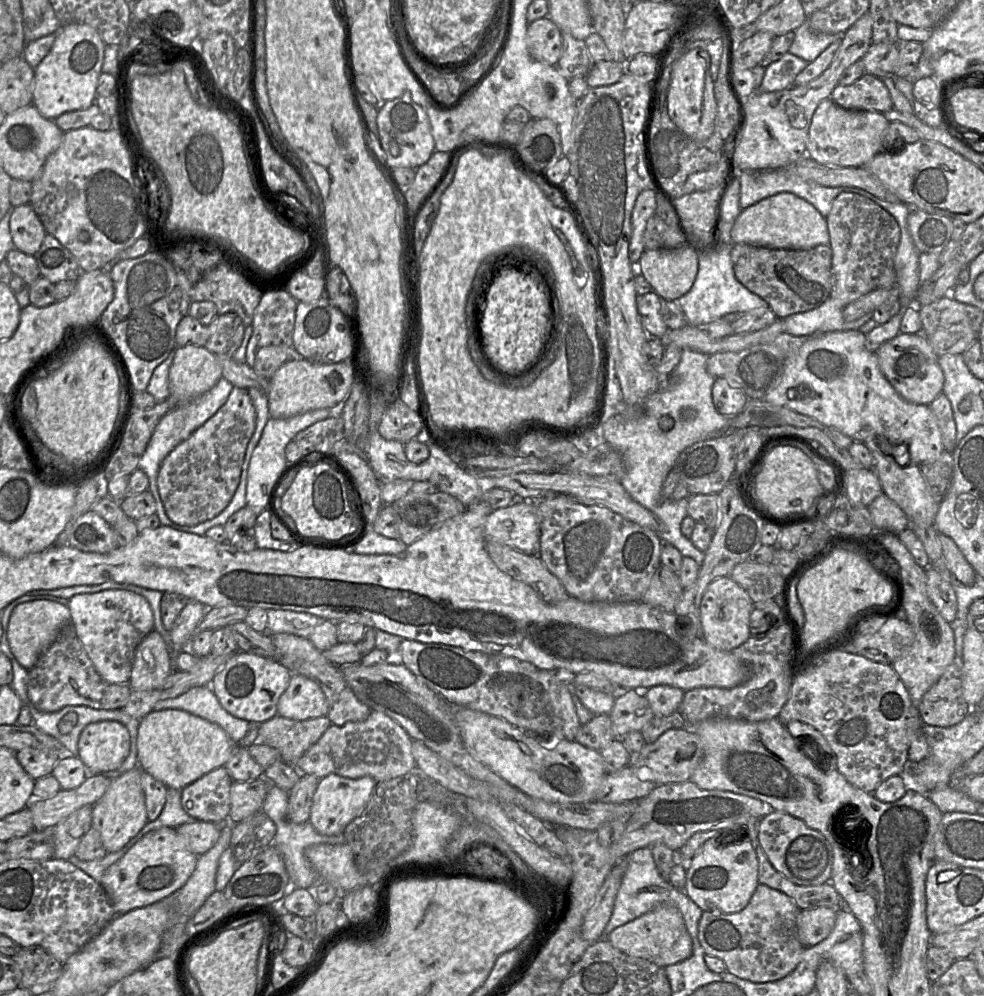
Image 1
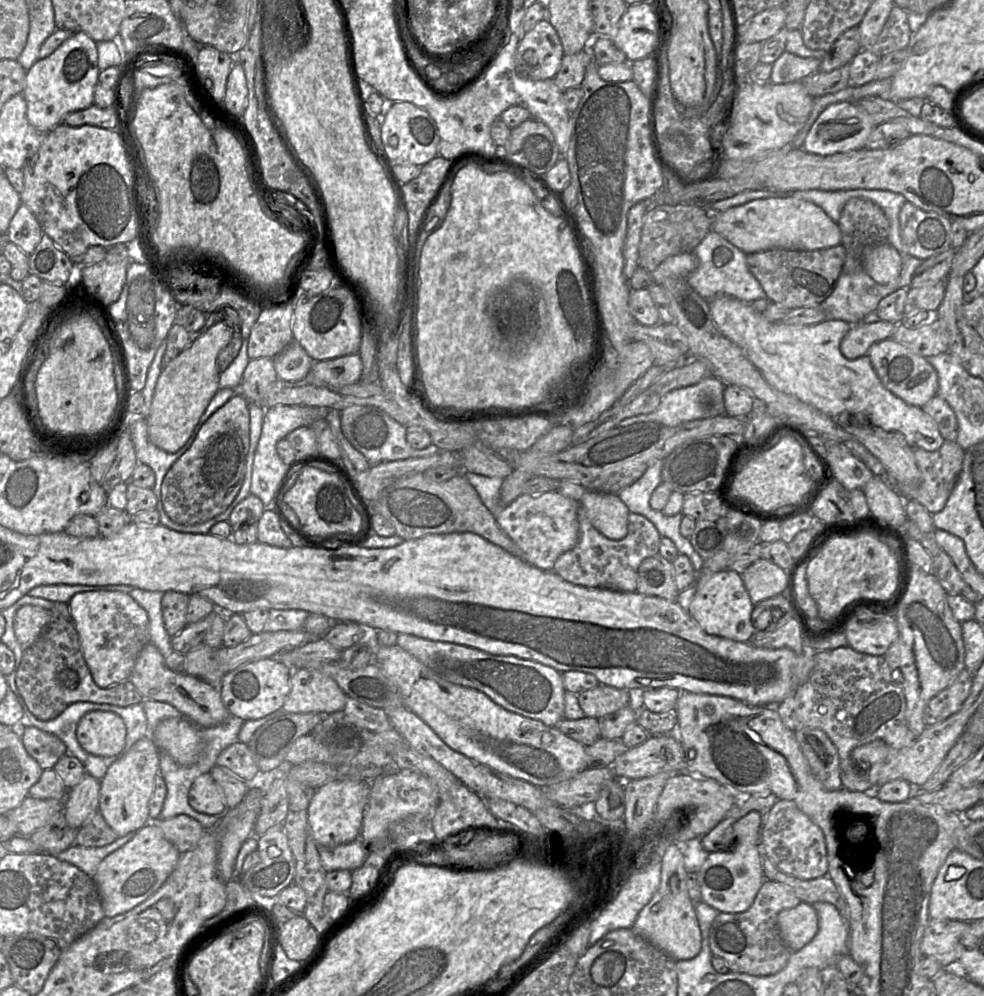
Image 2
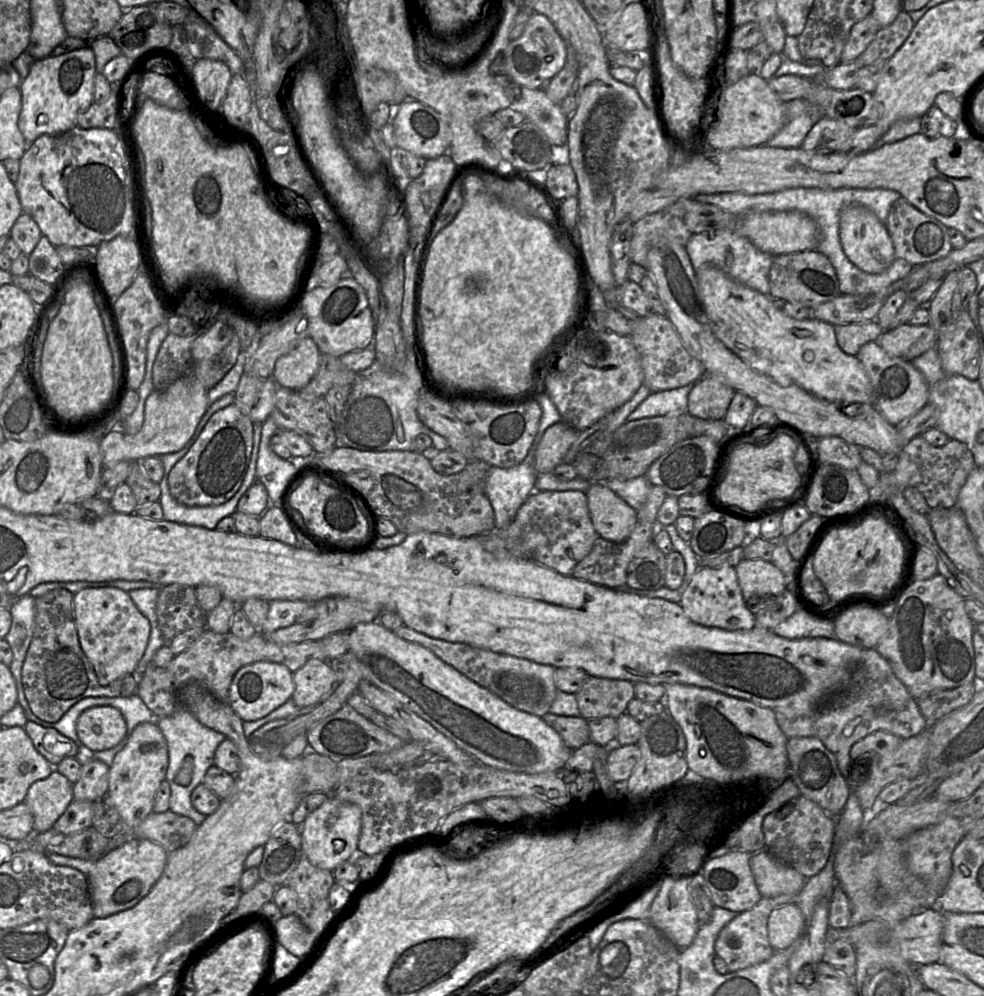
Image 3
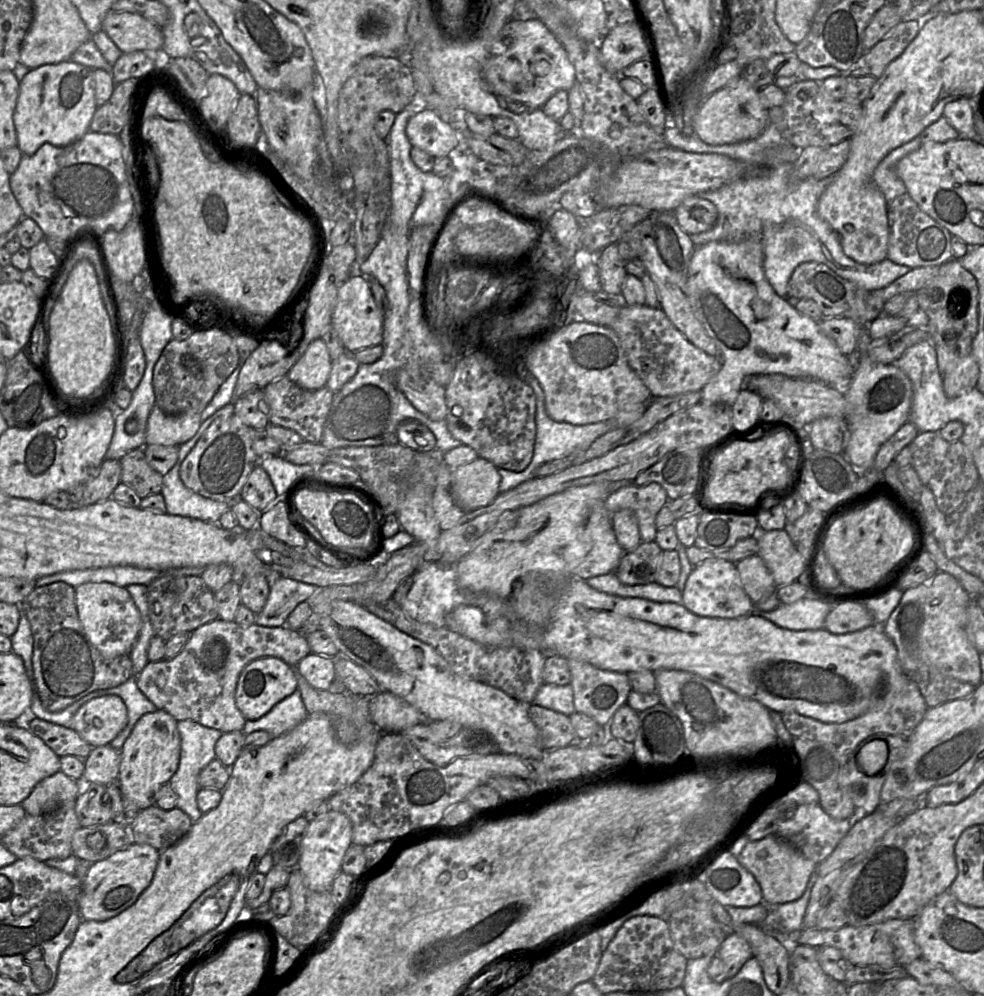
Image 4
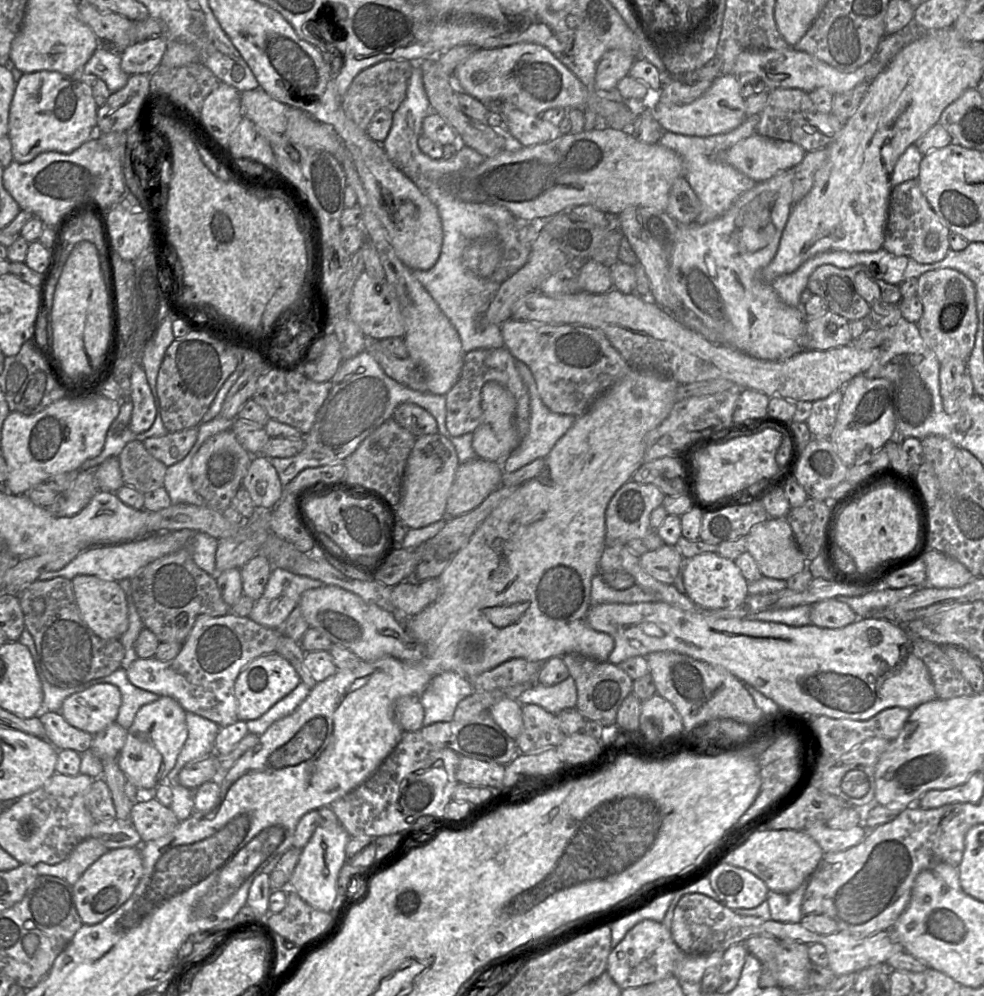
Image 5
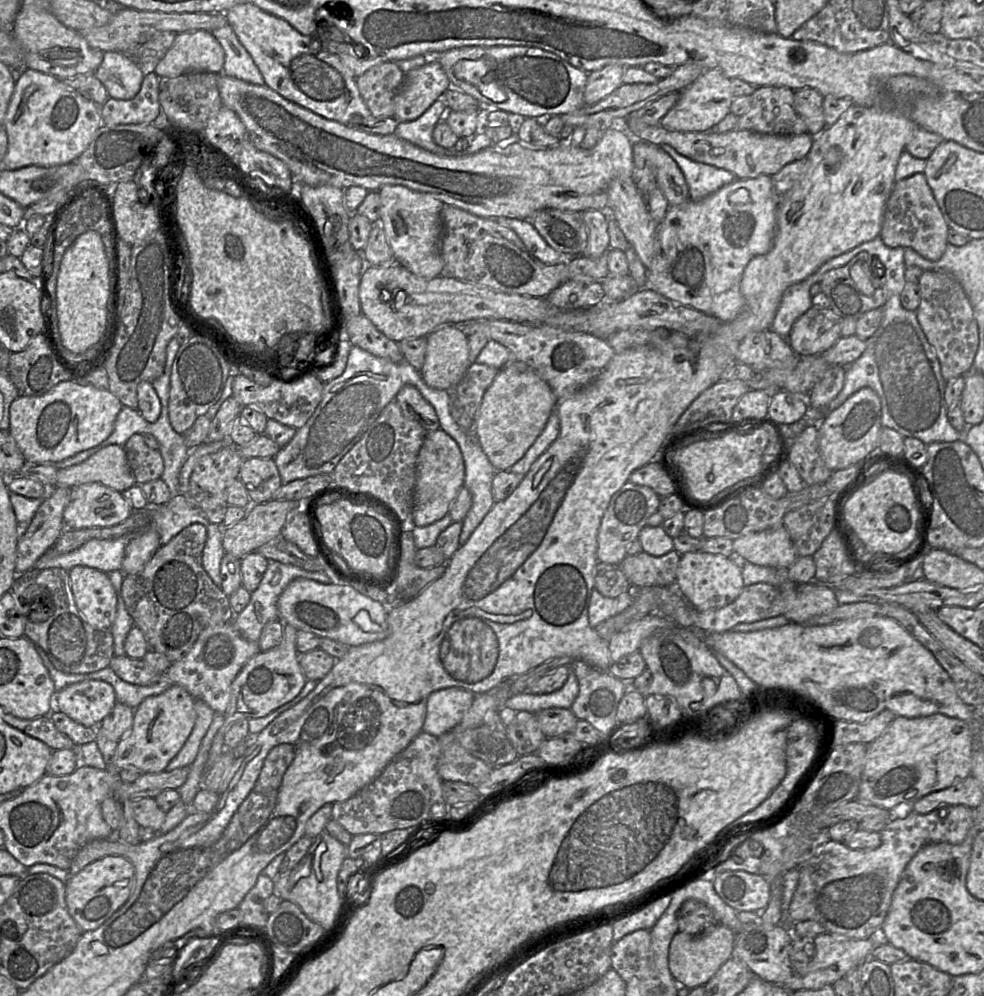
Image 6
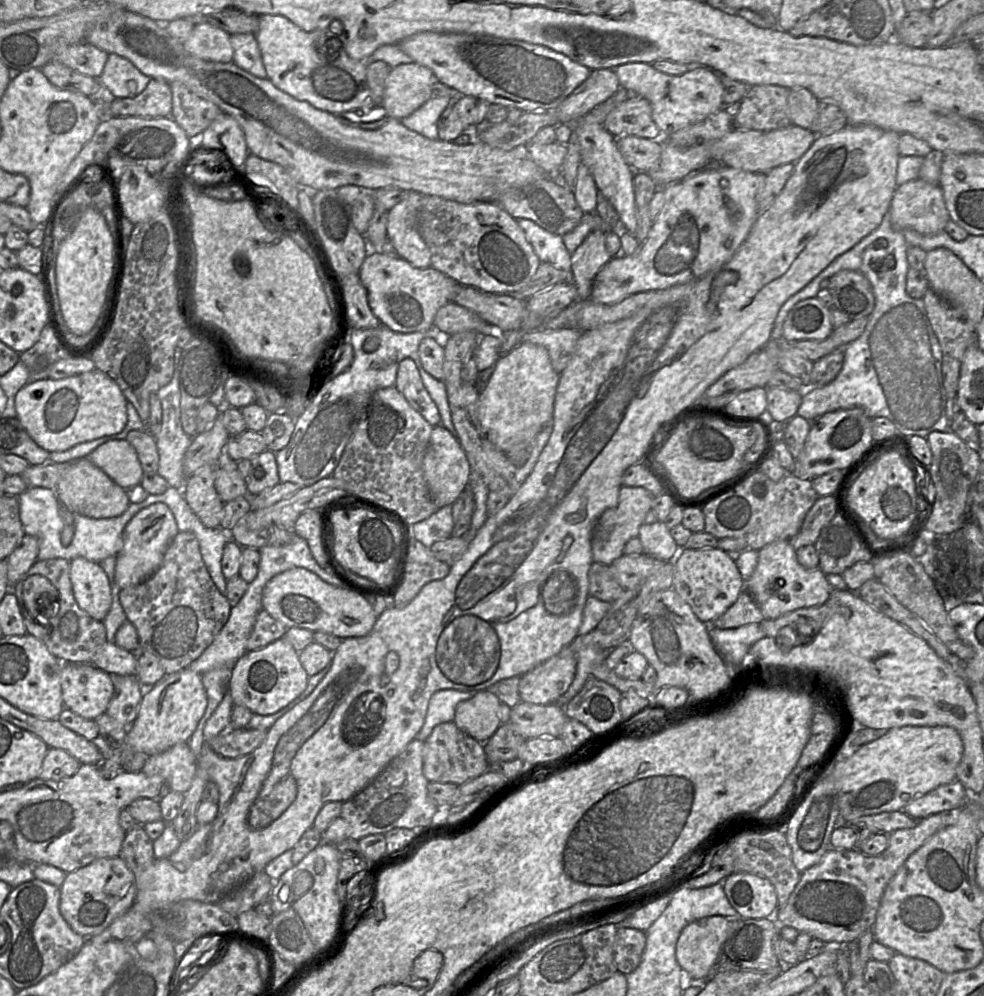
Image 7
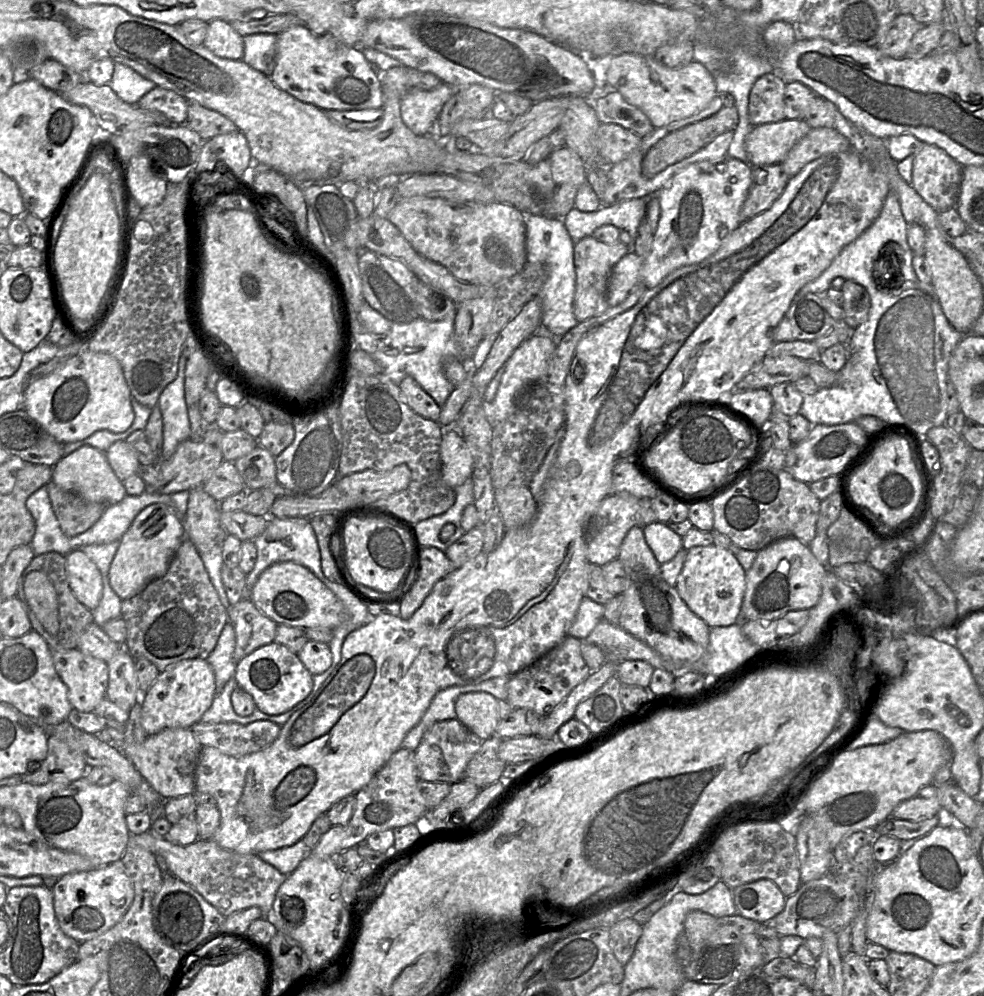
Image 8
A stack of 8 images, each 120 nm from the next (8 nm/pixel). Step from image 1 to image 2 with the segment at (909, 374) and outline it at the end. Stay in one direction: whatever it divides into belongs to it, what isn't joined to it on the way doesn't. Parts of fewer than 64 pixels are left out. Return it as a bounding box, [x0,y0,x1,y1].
[866,338,938,407]

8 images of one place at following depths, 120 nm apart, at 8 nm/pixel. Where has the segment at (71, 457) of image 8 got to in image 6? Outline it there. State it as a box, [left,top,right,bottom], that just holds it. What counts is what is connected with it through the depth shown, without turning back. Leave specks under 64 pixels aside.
[63,482,134,530]

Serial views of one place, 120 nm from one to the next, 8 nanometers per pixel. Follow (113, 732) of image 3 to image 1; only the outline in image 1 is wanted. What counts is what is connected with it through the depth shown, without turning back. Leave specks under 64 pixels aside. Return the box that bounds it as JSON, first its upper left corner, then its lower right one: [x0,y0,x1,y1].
[77,720,130,774]

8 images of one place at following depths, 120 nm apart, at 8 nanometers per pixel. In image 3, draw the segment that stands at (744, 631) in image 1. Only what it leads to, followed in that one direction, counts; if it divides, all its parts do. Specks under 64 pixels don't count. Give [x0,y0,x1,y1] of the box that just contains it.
[679,567,755,631]

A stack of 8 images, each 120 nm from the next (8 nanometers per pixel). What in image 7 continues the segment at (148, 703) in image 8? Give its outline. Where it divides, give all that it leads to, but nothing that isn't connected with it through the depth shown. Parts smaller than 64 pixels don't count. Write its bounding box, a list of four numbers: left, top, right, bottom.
[125,668,207,756]

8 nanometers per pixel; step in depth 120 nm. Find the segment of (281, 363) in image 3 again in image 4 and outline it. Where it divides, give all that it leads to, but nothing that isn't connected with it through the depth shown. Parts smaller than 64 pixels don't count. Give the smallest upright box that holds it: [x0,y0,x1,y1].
[287,338,331,390]

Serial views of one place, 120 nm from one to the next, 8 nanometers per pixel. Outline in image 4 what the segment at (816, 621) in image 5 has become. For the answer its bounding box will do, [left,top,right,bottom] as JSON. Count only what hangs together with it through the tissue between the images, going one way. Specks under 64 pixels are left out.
[824,602,873,634]

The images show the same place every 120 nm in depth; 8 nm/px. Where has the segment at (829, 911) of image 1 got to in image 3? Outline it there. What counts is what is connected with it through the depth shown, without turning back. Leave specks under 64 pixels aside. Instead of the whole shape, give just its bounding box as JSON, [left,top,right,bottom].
[768,904,805,951]

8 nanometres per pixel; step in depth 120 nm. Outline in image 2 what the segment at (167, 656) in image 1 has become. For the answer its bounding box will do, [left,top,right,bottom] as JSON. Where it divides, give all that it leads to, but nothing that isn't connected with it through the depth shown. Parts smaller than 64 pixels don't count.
[129,642,231,727]

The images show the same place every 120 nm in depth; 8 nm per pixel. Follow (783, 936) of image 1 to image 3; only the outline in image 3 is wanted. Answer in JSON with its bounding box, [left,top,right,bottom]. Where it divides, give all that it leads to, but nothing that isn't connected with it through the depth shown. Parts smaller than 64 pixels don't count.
[715,894,796,972]

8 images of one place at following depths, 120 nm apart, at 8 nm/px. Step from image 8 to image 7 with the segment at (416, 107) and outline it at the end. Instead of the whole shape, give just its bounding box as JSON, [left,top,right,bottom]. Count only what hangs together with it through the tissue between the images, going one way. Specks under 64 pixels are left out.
[400,97,453,140]

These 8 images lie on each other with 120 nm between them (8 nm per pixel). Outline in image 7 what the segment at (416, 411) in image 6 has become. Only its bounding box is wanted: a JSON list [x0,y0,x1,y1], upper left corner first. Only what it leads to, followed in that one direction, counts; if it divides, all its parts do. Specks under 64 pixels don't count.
[395,359,441,426]

